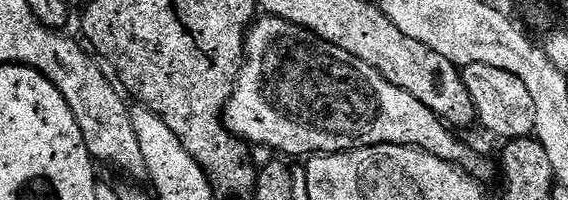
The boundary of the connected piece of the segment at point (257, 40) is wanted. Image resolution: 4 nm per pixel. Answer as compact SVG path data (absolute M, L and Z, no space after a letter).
M261 16L249 27L245 35L245 56L241 71L233 89L231 100L225 106L223 125L226 130L246 144L270 146L278 155L342 154L368 146L395 144L414 146L416 150L439 156L439 160L461 167L467 174L478 180L485 180L489 174L489 162L480 158L465 142L456 138L454 131L437 117L427 104L415 100L411 92L395 88L371 64L355 60L351 52L343 52L330 42L317 39L310 30L291 24L282 18Z

